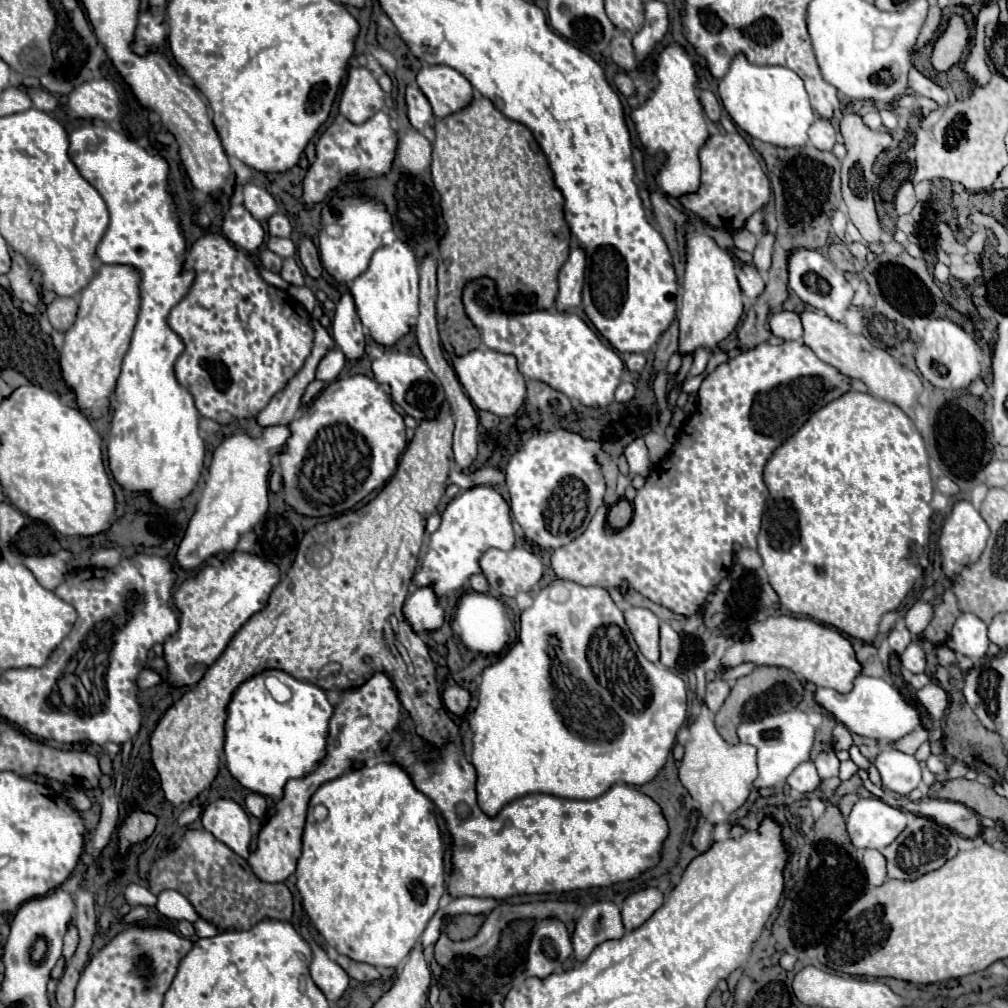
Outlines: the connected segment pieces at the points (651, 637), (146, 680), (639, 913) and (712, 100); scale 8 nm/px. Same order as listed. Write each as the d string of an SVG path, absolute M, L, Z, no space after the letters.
M628 608L624 612L626 624L640 648L640 652L654 664L660 662L660 648L658 648L658 628L660 620L648 608Z
M144 668L144 672L138 676L138 682L136 682L136 684L138 684L140 688L152 688L152 686L158 686L158 684L161 684L163 681L162 676L156 671L151 668Z
M652 886L630 894L622 904L624 928L634 930L640 924L644 924L644 920L648 920L648 916L652 916L652 912L656 912L656 908L662 906L662 902L664 902L664 894Z
M702 90L700 100L702 100L702 106L704 106L704 112L706 112L708 120L718 124L720 122L720 112L722 112L722 108L718 104L718 98L710 90Z

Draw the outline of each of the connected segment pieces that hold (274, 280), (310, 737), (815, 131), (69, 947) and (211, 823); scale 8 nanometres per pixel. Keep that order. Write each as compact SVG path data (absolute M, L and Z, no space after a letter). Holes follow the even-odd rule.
M260 268L260 276L262 276L268 284L272 284L272 286L276 286L276 288L282 288L282 290L288 288L288 284L282 280L280 274L272 274L272 272L266 270L266 268Z
M282 670L262 672L238 686L226 718L226 742L224 754L230 774L248 790L280 800L284 786L292 778L304 778L312 774L326 758L328 722L334 714L334 706L322 688L310 682L296 680ZM266 676L276 676L292 690L292 700L286 704L274 702L264 686Z
M816 118L816 122L812 122L808 128L808 142L804 146L792 146L792 148L806 148L808 144L812 144L812 148L816 148L816 150L819 150L817 148L832 150L832 146L836 144L836 132L834 132L832 124L824 118Z
M72 926L72 928L68 930L68 934L64 936L64 952L62 952L62 956L64 956L66 962L74 956L76 946L78 946L78 930L76 930L76 926Z
M224 798L216 800L204 808L202 826L216 840L226 844L232 852L236 852L242 858L248 858L252 834L248 814L242 806Z

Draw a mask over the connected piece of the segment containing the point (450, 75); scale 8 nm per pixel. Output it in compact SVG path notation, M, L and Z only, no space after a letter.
M426 66L418 72L418 88L428 98L434 116L444 118L472 100L472 84L450 66Z

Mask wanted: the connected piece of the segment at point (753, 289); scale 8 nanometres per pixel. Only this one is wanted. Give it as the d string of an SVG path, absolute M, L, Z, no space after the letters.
M744 264L740 270L738 270L738 282L740 282L740 288L742 292L750 298L750 300L756 300L760 296L760 292L764 290L764 276L758 272L758 268L754 264Z

